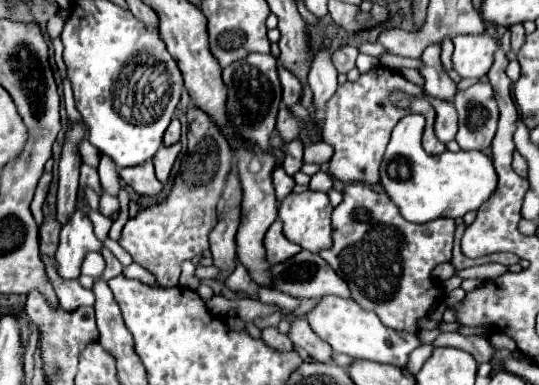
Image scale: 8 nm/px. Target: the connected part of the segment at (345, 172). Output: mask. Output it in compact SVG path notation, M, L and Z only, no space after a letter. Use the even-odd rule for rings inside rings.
M378 66L376 70L362 74L356 82L346 82L338 86L336 94L330 98L326 106L326 124L322 130L324 142L334 146L334 156L330 160L330 174L342 182L364 182L364 184L378 184L378 166L384 156L386 144L390 140L392 128L404 114L422 114L426 118L426 128L422 136L422 146L428 154L440 154L446 150L442 142L434 136L434 118L436 110L424 96L424 90L408 80L404 80L396 70ZM394 88L402 88L406 94L418 96L410 110L398 110L388 102L388 94Z

